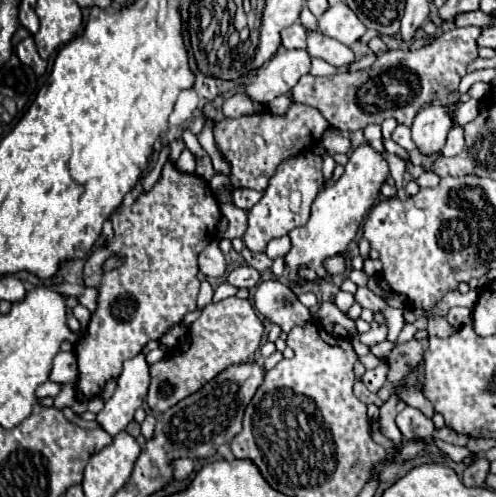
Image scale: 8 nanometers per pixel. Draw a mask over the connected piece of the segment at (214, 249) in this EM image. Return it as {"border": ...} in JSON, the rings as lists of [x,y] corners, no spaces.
{"border":[[[211,241],[209,247],[205,247],[199,255],[199,271],[207,277],[221,277],[225,273],[225,257],[219,251],[219,243]]]}

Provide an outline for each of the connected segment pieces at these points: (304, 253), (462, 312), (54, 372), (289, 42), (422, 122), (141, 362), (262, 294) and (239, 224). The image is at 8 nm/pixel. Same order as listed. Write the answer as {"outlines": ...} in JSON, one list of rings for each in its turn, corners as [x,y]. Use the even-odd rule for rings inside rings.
{"outlines":[[[[369,143],[353,149],[349,163],[345,165],[343,177],[335,185],[323,187],[323,191],[313,201],[309,223],[293,229],[288,234],[291,237],[291,251],[287,253],[285,261],[289,267],[289,279],[297,281],[297,269],[301,265],[313,267],[319,277],[325,277],[323,259],[343,253],[347,249],[359,225],[367,217],[369,209],[375,205],[379,197],[379,189],[387,181],[387,177],[389,177],[389,161],[383,153],[375,151]]],[[[455,307],[455,309],[451,309],[449,313],[447,313],[447,319],[449,319],[449,323],[457,329],[457,327],[461,327],[465,321],[471,321],[471,309],[467,309],[467,307]]],[[[59,351],[53,359],[53,369],[49,373],[49,379],[53,383],[59,383],[59,385],[65,385],[65,383],[75,383],[77,379],[77,361],[75,361],[75,355],[73,351],[69,353],[63,353]]],[[[299,21],[283,29],[281,39],[283,39],[283,49],[305,49],[307,47],[307,31]]],[[[462,95],[461,101],[455,101],[455,103],[447,103],[447,105],[431,103],[417,113],[417,117],[413,119],[411,131],[413,131],[413,141],[419,147],[419,151],[423,151],[425,155],[439,153],[439,149],[445,145],[447,131],[453,123],[449,113],[453,113],[460,104],[469,99],[468,95]]],[[[143,353],[123,363],[123,371],[117,379],[115,393],[105,401],[105,407],[97,413],[97,421],[109,435],[117,435],[131,421],[137,407],[141,407],[143,397],[149,389],[149,365]]],[[[277,279],[261,281],[255,287],[253,305],[267,321],[279,325],[285,333],[289,333],[293,325],[305,323],[305,319],[309,319],[309,311],[297,309],[303,307],[297,301],[297,295]]],[[[219,201],[219,209],[229,219],[229,229],[223,233],[223,237],[227,237],[227,239],[241,237],[245,233],[245,227],[247,227],[245,211],[237,209],[235,203],[223,203],[223,201]]]]}

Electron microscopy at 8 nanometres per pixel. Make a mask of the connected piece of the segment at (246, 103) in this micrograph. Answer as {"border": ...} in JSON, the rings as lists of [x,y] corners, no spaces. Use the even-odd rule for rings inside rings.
{"border":[[[243,93],[233,95],[231,99],[227,99],[223,103],[223,113],[225,117],[243,117],[249,115],[253,111],[263,111],[263,105],[255,105],[249,97],[245,97]]]}

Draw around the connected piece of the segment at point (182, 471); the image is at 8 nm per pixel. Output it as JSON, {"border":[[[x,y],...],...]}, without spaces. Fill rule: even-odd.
{"border":[[[177,459],[175,463],[175,479],[185,481],[193,473],[193,461],[191,459]]]}

